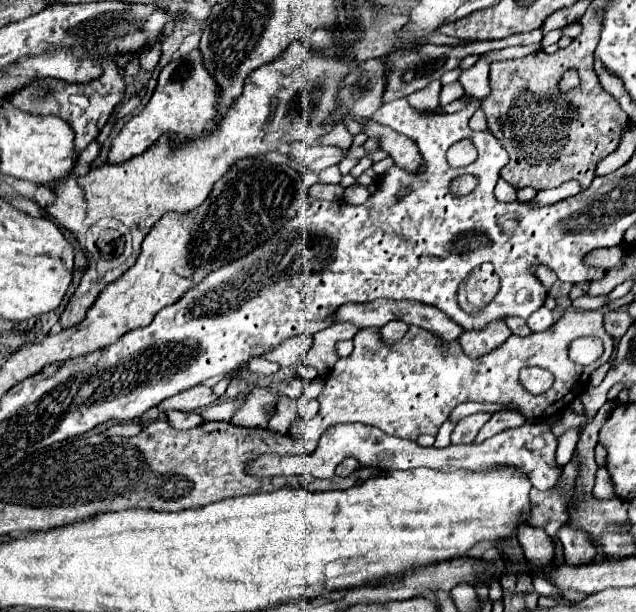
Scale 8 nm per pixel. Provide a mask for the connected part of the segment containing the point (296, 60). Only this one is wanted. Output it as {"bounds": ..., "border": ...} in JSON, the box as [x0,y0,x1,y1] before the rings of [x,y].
{"bounds":[47,40,359,328],"border":[[[293,40],[283,56],[277,56],[271,64],[255,68],[247,76],[241,96],[235,98],[235,102],[207,132],[195,140],[187,140],[183,148],[171,148],[167,140],[159,140],[155,148],[149,148],[123,164],[103,164],[85,176],[69,176],[61,180],[55,188],[57,200],[47,206],[47,212],[77,238],[81,248],[85,248],[87,228],[101,218],[113,218],[123,226],[125,248],[129,248],[129,252],[125,250],[123,256],[113,258],[107,266],[99,266],[99,262],[89,256],[89,266],[61,314],[61,326],[67,328],[81,322],[99,292],[135,264],[143,238],[163,214],[187,214],[203,204],[213,184],[243,158],[259,158],[277,150],[281,144],[293,144],[297,140],[315,142],[327,134],[333,114],[343,110],[337,100],[343,80],[355,68],[359,68],[355,60],[309,52],[303,40]]]}

